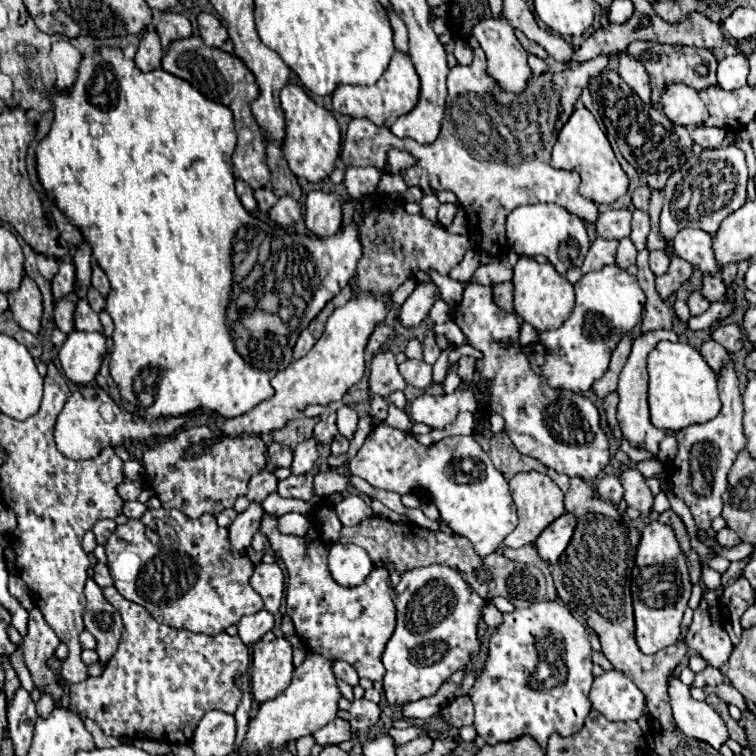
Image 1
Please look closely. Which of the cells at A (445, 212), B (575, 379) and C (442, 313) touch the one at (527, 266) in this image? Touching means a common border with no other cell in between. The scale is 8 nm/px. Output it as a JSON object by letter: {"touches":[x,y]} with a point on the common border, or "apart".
{"A":"apart","B":{"touches":[567,316]},"C":"apart"}

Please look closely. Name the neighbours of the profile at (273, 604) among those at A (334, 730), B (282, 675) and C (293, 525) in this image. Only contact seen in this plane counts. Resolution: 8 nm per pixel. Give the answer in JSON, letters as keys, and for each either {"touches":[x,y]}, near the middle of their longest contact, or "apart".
{"A":"apart","B":"apart","C":"apart"}

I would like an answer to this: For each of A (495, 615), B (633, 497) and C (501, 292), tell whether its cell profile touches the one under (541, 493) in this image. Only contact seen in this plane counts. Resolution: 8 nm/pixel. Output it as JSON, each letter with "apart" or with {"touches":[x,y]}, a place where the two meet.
{"A":"apart","B":"apart","C":"apart"}

